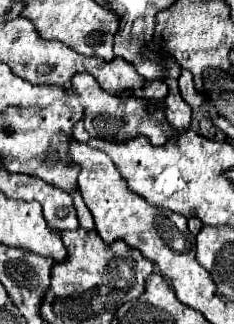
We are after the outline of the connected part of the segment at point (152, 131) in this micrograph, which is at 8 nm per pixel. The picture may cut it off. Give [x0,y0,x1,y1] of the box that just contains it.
[70,72,170,146]

